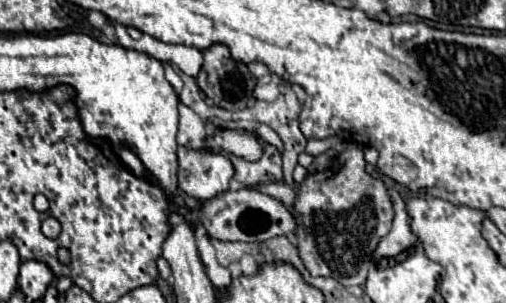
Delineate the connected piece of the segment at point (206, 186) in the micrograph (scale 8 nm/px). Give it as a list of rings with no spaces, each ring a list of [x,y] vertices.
[[[179,146],[179,188],[197,200],[209,200],[217,192],[229,190],[229,180],[233,178],[233,164],[223,152],[201,152],[191,146]]]

